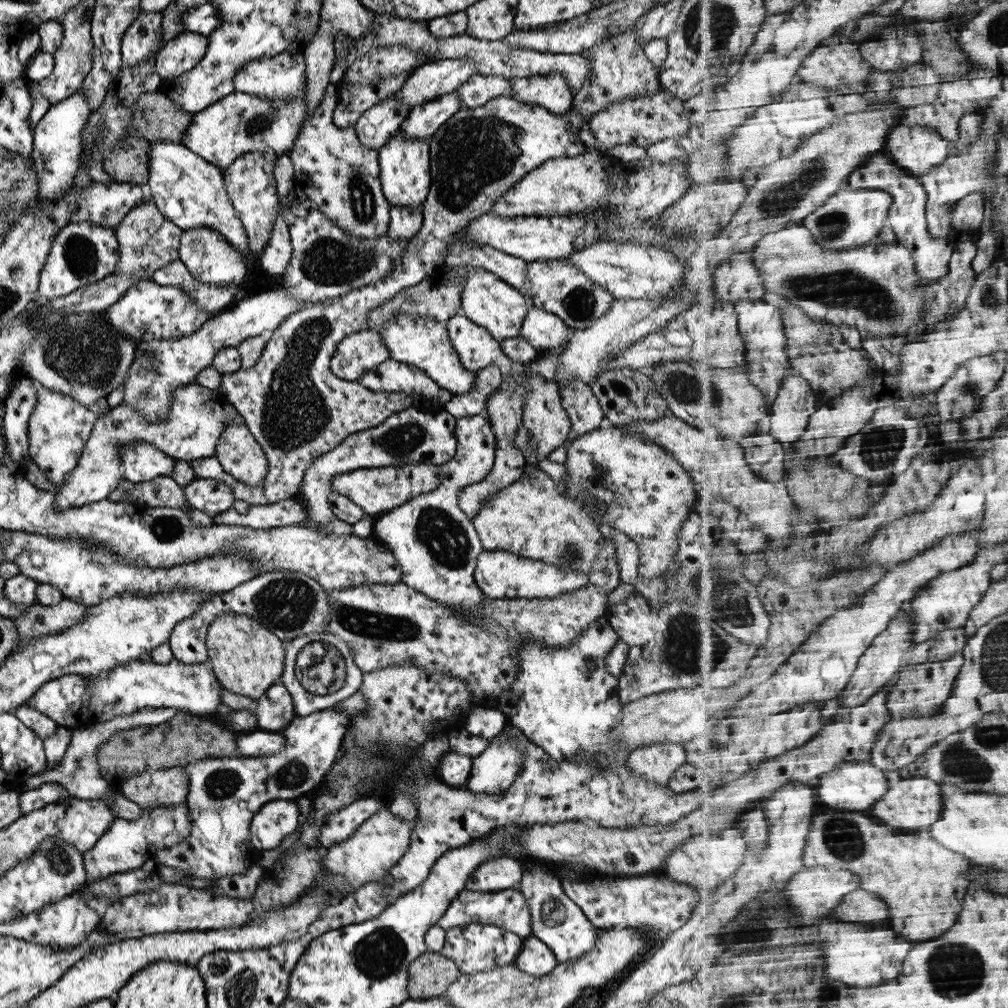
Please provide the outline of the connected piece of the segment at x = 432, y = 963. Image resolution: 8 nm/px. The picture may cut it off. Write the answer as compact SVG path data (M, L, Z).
M426 951L409 963L407 970L409 998L443 996L445 989L460 975L457 966L438 951Z

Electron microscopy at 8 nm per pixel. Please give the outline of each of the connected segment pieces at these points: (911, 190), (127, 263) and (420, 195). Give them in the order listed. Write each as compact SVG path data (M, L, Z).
M883 153L872 156L870 160L854 170L847 180L847 186L851 189L881 189L893 195L894 203L890 208L887 225L894 234L895 241L905 245L916 260L917 272L927 280L934 280L949 274L950 261L954 253L954 245L948 242L940 242L931 236L926 217L926 204L928 192L917 176L911 174L904 167L899 167L895 162Z
M150 199L140 202L127 211L121 222L113 229L118 242L118 257L112 274L135 274L149 280L158 268L178 259L179 239L182 231L169 222Z
M396 133L377 150L381 192L390 206L420 206L430 185L429 144Z

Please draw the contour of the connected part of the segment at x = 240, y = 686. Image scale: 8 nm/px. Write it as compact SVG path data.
M222 612L215 616L206 630L204 643L214 677L229 693L255 701L268 686L279 682L284 659L283 641L247 615Z

